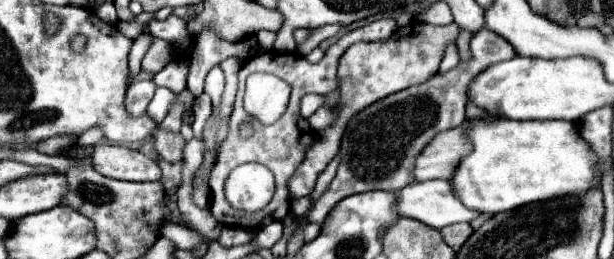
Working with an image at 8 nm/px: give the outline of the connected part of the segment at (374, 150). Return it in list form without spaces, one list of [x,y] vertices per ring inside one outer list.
[[[487,28],[473,34],[471,54],[473,56],[469,62],[459,64],[447,74],[437,74],[419,86],[395,92],[367,106],[349,122],[341,140],[343,160],[339,164],[337,176],[333,178],[329,190],[315,202],[309,214],[309,222],[323,224],[333,206],[351,194],[369,190],[401,190],[403,186],[415,182],[413,166],[417,154],[427,146],[427,142],[435,138],[435,134],[461,126],[461,122],[465,120],[467,90],[475,76],[491,64],[517,56],[513,46],[505,38]]]

